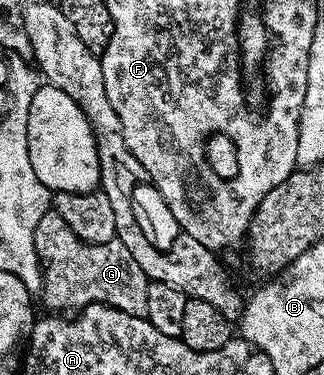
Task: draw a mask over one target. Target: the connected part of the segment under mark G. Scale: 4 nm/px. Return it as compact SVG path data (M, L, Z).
M49 209L41 217L41 221L37 221L35 248L39 266L43 268L41 298L43 298L48 312L71 313L76 309L87 307L91 303L104 303L106 307L116 307L131 316L146 318L148 313L146 294L150 281L133 257L129 255L129 250L125 249L125 245L119 243L117 238L110 239L108 243L86 243L84 239L77 237L77 233L73 233L73 229L69 229L65 217L61 217L54 210Z

